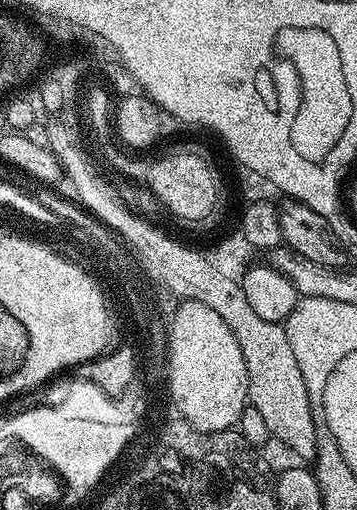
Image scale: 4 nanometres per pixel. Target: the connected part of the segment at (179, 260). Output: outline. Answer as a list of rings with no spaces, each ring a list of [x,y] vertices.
[[[187,243],[179,249],[179,253],[153,255],[165,257],[161,259],[161,265],[155,265],[161,267],[155,277],[161,275],[159,281],[167,281],[167,285],[175,289],[174,296],[178,299],[205,303],[205,307],[217,311],[217,315],[229,323],[229,331],[233,331],[237,347],[241,347],[241,355],[245,355],[250,408],[265,418],[265,424],[276,442],[279,440],[289,452],[296,453],[299,457],[314,458],[319,452],[319,444],[313,419],[313,395],[305,387],[305,375],[301,375],[301,366],[297,364],[297,355],[293,355],[286,328],[280,322],[261,319],[261,315],[256,315],[245,299],[242,284],[217,271],[214,260],[207,253],[206,255],[198,253]]]

